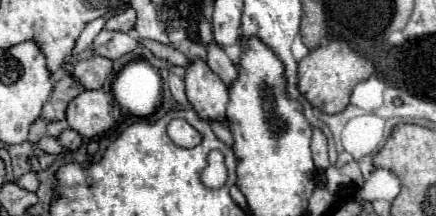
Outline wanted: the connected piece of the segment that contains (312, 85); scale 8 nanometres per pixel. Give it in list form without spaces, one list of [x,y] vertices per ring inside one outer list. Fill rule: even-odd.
[[[334,39],[328,45],[312,49],[298,65],[298,87],[300,93],[324,113],[340,113],[350,103],[352,87],[370,75],[376,75],[372,61],[356,53],[344,39]]]

